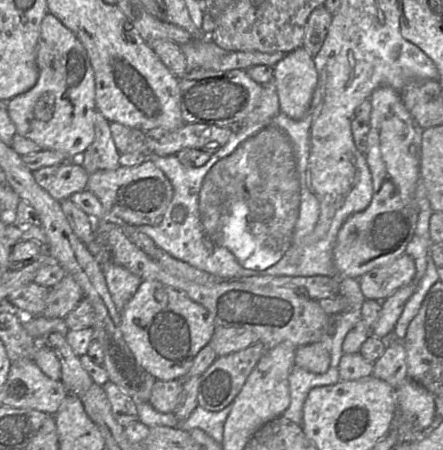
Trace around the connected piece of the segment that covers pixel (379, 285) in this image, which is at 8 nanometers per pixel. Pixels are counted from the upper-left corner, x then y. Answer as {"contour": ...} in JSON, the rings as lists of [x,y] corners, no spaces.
{"contour":[[[404,253],[391,263],[363,274],[359,278],[359,286],[366,299],[383,301],[399,288],[410,284],[415,273],[413,258]]]}

